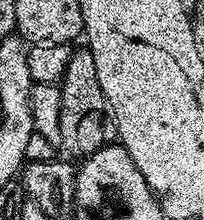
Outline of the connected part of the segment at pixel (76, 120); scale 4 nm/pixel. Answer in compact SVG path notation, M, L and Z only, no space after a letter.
M71 51L70 61L60 81L61 147L67 148L71 152L69 155L77 158L91 156L102 145L111 143L116 132L104 90L100 90L100 78L96 78L96 62L92 62L90 51L81 51Z

